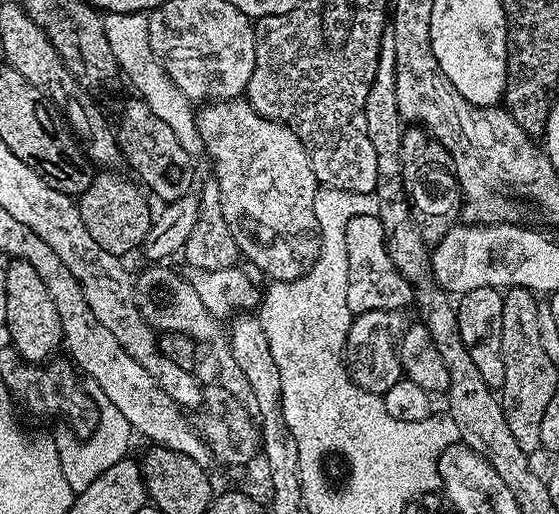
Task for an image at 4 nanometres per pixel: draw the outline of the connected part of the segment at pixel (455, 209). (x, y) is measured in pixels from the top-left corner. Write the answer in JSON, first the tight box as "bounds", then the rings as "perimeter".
{"bounds":[400,126,462,242],"perimeter":[[[419,126],[405,127],[400,151],[404,189],[412,201],[412,213],[416,216],[425,241],[439,242],[448,231],[455,228],[462,216],[460,184],[452,169],[450,154]]]}

